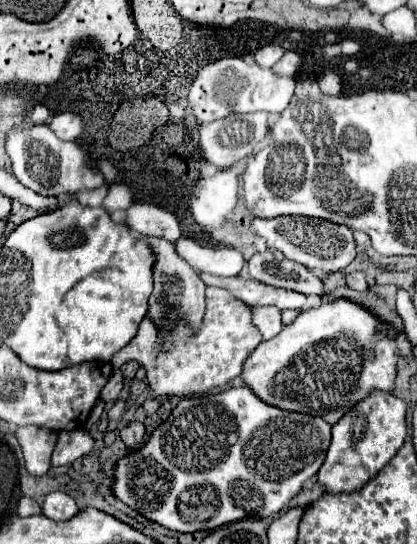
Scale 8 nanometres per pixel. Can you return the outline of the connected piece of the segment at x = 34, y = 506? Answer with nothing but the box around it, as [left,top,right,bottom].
[17,497,42,518]

